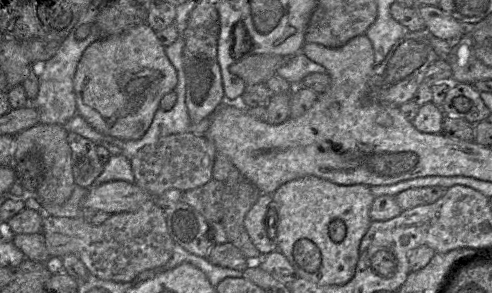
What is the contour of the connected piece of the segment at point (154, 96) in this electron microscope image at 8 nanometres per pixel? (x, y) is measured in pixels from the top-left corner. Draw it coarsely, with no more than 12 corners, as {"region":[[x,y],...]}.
{"region":[[156,31],[101,37],[74,76],[77,113],[138,140],[177,72]]}

